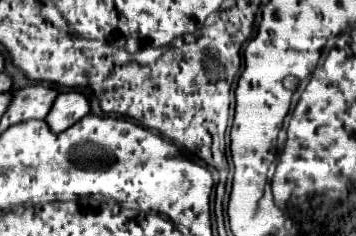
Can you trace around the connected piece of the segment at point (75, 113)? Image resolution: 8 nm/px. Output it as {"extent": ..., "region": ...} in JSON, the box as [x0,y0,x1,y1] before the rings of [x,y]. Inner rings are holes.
{"extent":[45,92,89,132],"region":[[[61,92],[55,98],[45,122],[51,132],[63,132],[65,128],[69,128],[69,124],[81,120],[87,112],[89,102],[81,92]]]}

